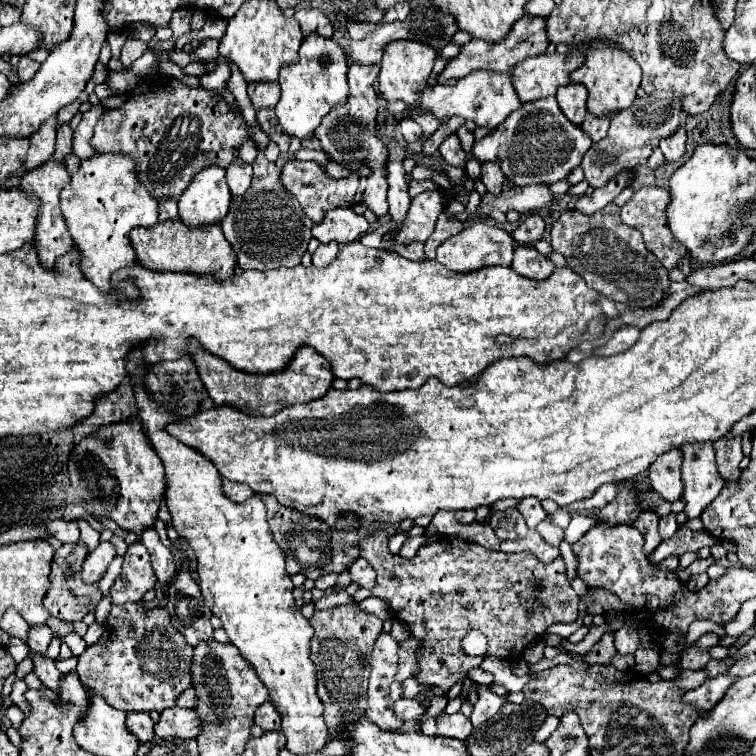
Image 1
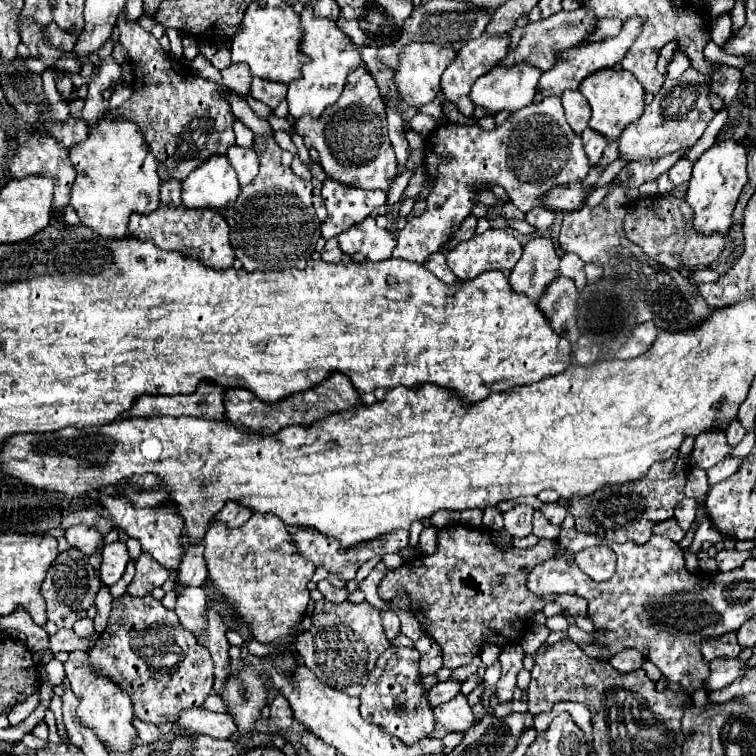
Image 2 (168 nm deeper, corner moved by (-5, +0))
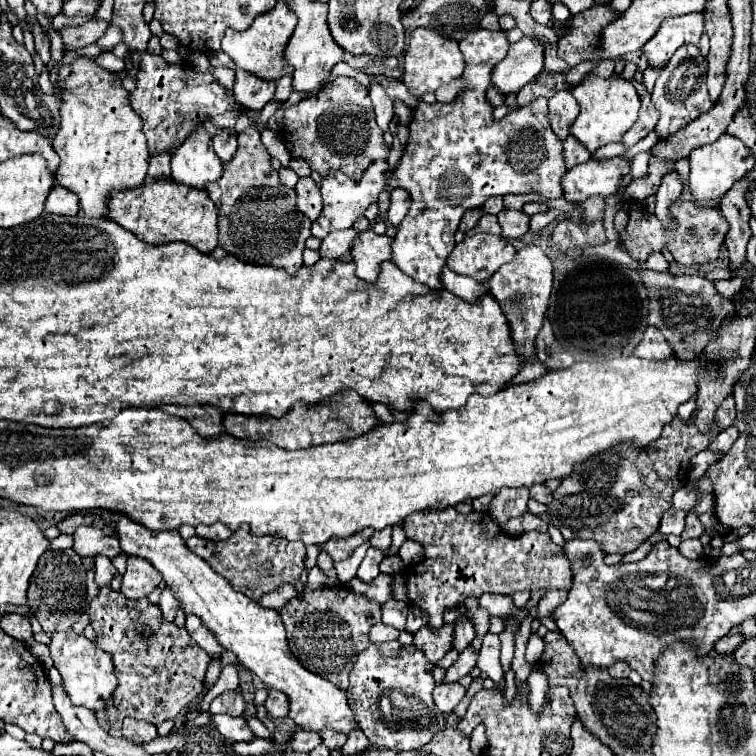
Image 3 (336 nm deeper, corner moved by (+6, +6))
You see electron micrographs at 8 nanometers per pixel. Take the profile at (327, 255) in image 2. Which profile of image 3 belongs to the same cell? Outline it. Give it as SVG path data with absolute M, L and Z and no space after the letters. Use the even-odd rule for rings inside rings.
M342 230L342 232L332 232L322 240L322 246L318 254L322 258L340 258L350 250L350 244L354 240L354 230Z

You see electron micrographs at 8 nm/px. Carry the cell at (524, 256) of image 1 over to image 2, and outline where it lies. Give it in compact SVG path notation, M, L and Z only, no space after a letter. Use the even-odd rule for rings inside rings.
M559 276L551 288L547 288L547 296L539 302L545 318L549 320L551 328L565 336L571 344L579 340L577 332L577 288L571 278Z

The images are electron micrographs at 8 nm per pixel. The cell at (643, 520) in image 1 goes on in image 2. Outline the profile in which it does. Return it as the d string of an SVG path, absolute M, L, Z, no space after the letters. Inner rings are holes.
M675 518L665 520L663 524L657 524L655 526L655 534L661 534L665 538L671 538L673 542L681 542L685 538L685 530L681 530L681 526L677 524Z

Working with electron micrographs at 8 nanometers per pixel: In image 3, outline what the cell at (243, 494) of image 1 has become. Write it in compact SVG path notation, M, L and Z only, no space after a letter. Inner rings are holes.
M214 522L212 526L196 526L196 534L206 538L206 540L224 540L232 534L232 530L228 530L228 526L224 526L222 522Z

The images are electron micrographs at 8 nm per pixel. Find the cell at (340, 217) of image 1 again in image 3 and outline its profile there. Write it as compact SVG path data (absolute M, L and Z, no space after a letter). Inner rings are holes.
M374 230L358 232L356 242L352 242L352 262L356 264L356 276L374 282L378 276L378 266L382 260L390 260L392 238L380 236Z

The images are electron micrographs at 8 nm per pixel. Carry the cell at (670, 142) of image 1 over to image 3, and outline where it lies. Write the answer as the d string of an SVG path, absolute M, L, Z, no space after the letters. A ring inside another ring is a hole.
M672 170L672 172L664 174L664 178L660 182L660 188L656 192L656 200L658 200L656 202L656 216L664 224L664 228L674 226L674 222L668 214L668 208L676 198L680 198L680 192L682 192L682 180L680 180L678 170Z

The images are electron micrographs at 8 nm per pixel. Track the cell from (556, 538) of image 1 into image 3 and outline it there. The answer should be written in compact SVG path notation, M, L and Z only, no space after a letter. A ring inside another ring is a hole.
M544 484L532 486L530 488L530 498L534 498L536 502L542 502L542 504L550 504L552 502L552 494L550 494L550 490Z

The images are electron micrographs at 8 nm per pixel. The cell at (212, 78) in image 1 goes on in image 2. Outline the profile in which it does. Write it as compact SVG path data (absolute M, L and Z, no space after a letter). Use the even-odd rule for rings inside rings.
M255 136L253 150L259 156L259 174L249 186L241 188L237 200L227 204L225 208L225 220L231 230L231 246L235 250L235 256L243 262L245 270L287 270L287 268L303 270L321 236L319 232L321 222L311 204L313 186L311 182L295 176L291 168L285 168L281 164L281 148L273 136Z

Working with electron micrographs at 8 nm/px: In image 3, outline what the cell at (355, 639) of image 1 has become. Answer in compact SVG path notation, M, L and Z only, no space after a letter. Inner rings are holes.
M344 584L304 592L280 608L286 626L288 646L304 668L328 678L338 688L348 686L348 674L356 664L356 654L368 648L368 630L382 618L382 606L362 594L350 592Z

